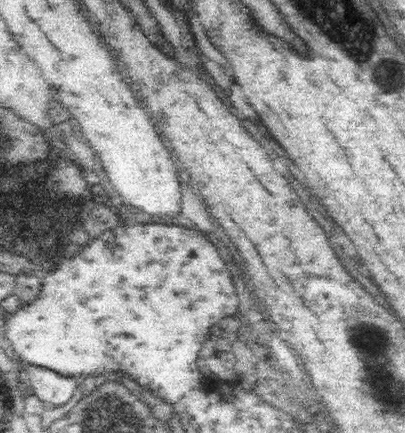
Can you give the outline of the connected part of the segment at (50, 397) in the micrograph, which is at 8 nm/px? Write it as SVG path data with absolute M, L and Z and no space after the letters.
M29 365L28 390L36 394L49 407L60 407L72 398L78 386L78 376L63 374L46 366Z

